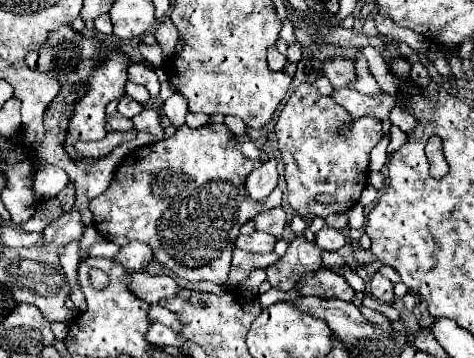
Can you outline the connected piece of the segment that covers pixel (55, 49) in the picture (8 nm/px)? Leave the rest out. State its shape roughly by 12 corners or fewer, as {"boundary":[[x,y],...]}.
{"boundary":[[73,27],[49,33],[31,49],[29,69],[59,85],[81,83],[65,149],[101,141],[105,107],[125,95],[129,57]]}

